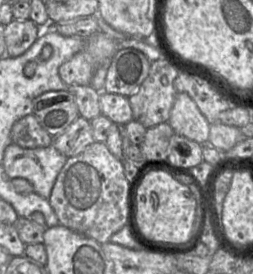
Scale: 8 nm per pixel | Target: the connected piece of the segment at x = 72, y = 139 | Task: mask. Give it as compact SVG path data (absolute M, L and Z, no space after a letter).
M78 116L62 134L54 138L53 147L69 158L80 154L94 141L90 121Z

